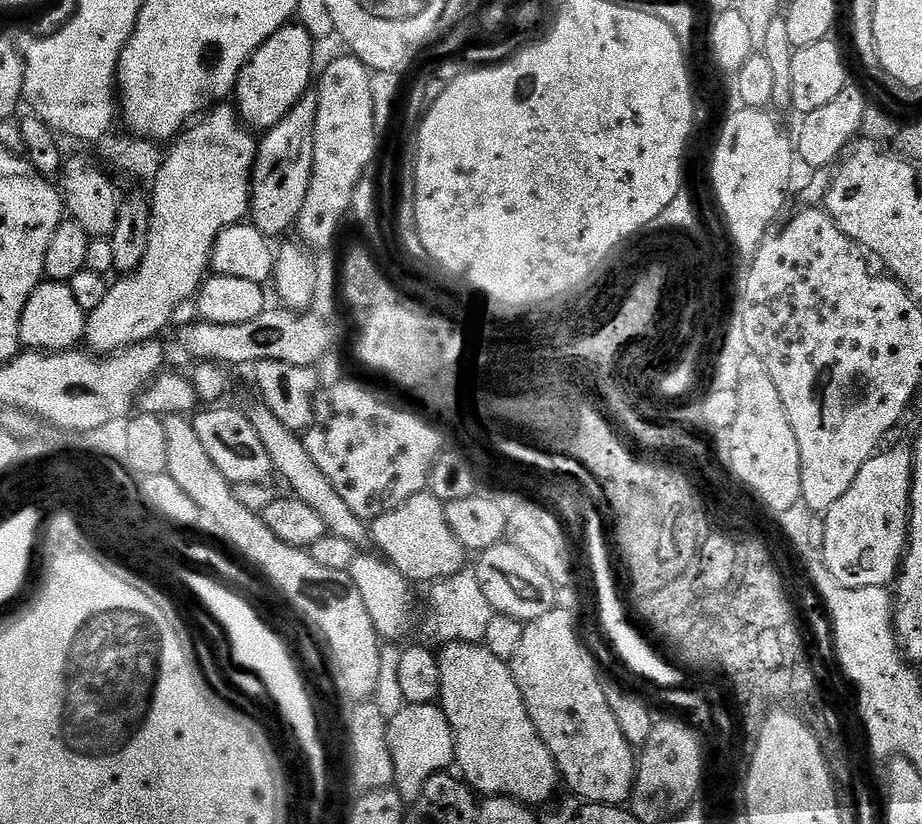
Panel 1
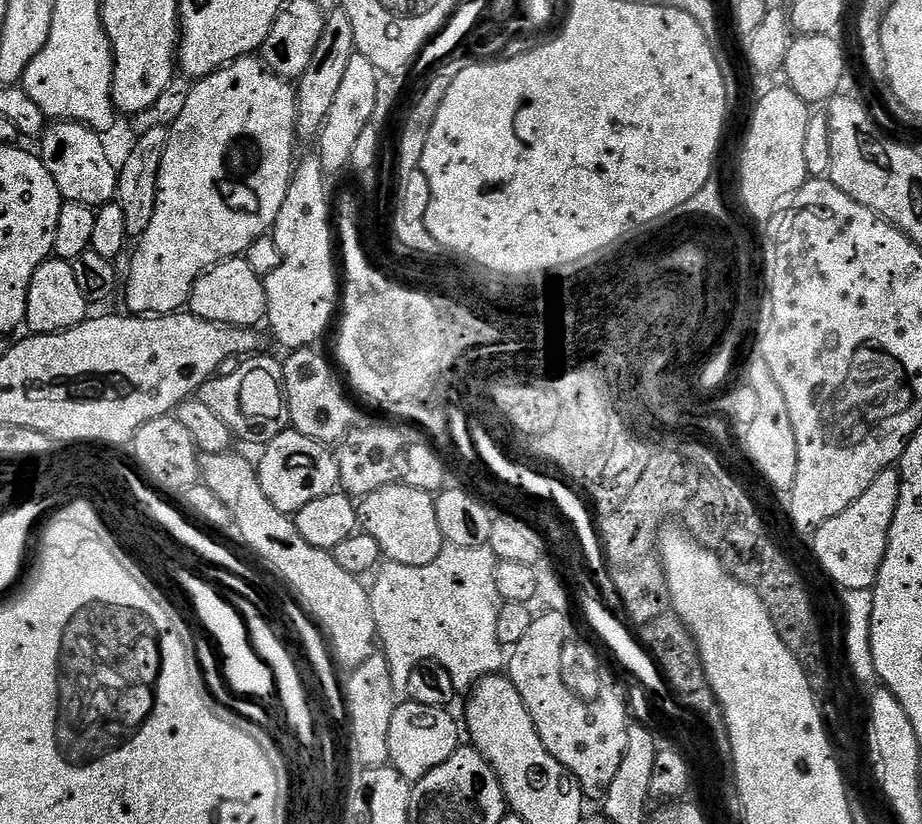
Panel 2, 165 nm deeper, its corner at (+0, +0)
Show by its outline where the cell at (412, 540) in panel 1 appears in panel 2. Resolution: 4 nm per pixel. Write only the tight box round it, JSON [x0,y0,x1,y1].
[358,482,446,566]

